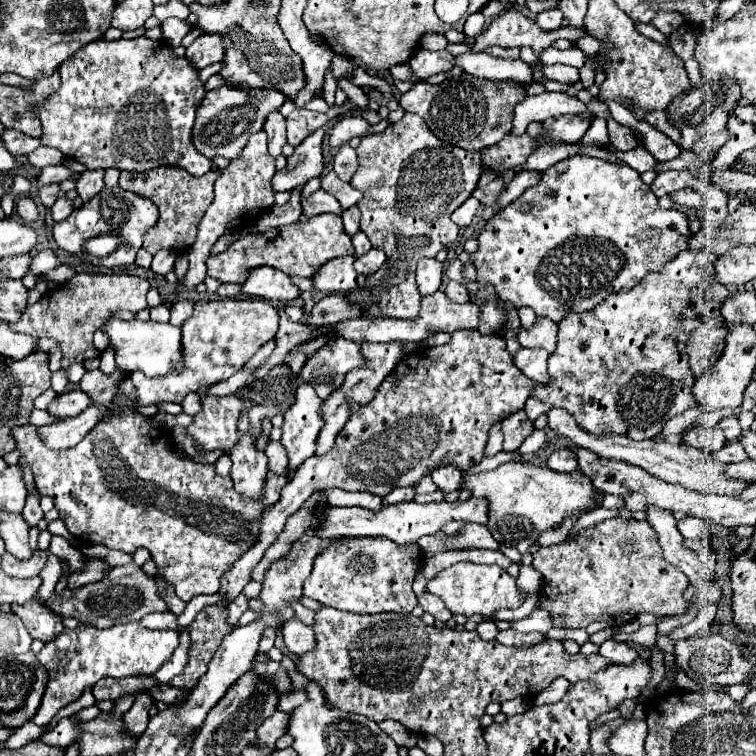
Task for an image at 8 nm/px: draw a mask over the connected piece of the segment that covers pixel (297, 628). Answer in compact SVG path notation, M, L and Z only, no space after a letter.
M288 619L282 623L280 627L282 631L282 637L284 637L284 643L288 647L290 653L294 655L300 655L300 653L306 653L308 649L312 649L314 645L314 637L312 637L312 629L304 623L300 623L298 619Z

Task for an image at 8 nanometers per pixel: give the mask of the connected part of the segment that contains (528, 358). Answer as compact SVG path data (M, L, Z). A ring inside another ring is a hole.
M520 347L514 353L514 363L520 371L526 373L536 383L548 383L548 353L542 349L528 349Z

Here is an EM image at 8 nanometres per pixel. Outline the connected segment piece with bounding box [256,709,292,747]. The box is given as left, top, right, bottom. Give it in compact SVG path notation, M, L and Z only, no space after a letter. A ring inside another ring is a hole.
M276 709L276 713L274 713L272 717L268 717L268 719L260 725L256 745L268 745L268 747L272 747L278 737L282 737L282 735L288 733L290 717L292 717L292 713L284 713L284 711Z

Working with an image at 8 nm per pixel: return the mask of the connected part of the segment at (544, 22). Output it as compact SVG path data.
M550 9L550 11L544 11L536 17L536 23L540 25L540 29L544 31L556 31L562 27L562 13L560 9Z

